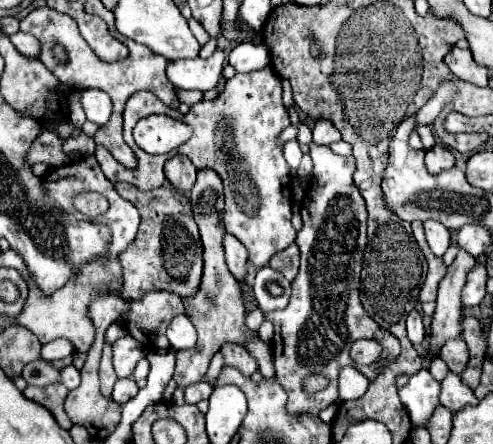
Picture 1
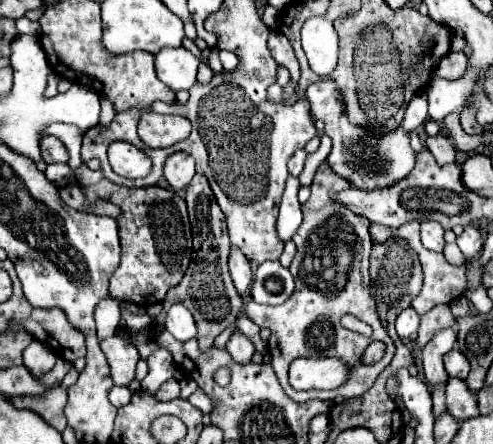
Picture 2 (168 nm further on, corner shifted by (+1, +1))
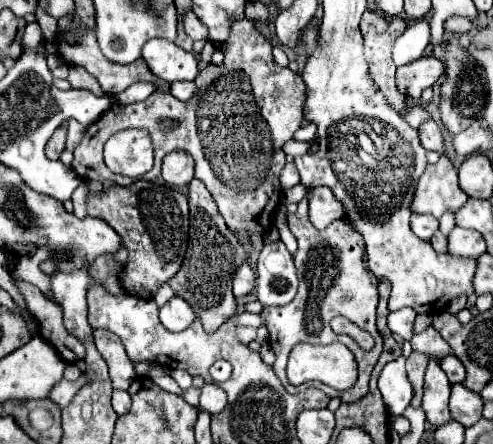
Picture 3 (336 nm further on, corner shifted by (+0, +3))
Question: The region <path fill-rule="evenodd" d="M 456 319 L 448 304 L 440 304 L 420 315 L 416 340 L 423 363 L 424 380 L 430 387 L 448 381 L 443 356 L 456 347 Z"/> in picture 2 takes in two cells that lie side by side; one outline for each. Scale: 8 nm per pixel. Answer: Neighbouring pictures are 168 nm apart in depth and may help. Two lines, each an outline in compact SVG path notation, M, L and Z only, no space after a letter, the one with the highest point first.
M440 304L420 315L420 326L416 340L416 346L421 350L431 337L441 329L457 329L456 319L453 317L448 304Z
M441 329L431 337L429 343L420 350L424 380L430 387L448 381L443 356L456 347L456 329Z

